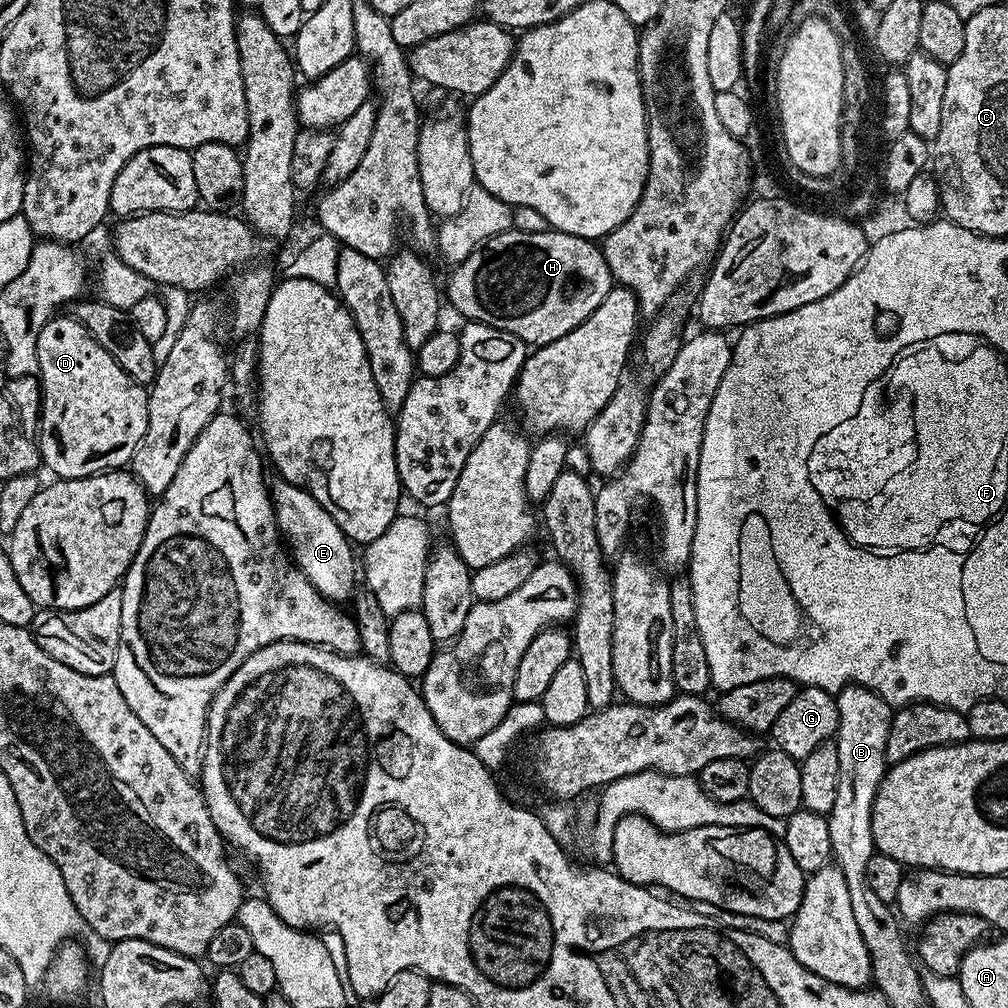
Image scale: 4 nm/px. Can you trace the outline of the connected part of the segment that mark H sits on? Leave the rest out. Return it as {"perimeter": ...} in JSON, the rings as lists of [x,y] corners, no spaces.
{"perimeter":[[[509,230],[490,238],[481,248],[475,248],[460,264],[451,269],[452,277],[446,284],[446,300],[456,312],[461,312],[465,321],[494,326],[522,338],[529,346],[539,346],[570,334],[574,326],[586,322],[602,298],[614,287],[610,270],[606,266],[601,245],[574,234],[549,230],[542,233],[524,233]]]}

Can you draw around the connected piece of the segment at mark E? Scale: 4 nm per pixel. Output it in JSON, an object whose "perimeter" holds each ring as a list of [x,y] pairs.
{"perimeter":[[[281,479],[275,483],[270,488],[272,508],[276,511],[276,526],[290,549],[291,559],[326,599],[351,601],[358,588],[358,560],[352,557],[353,545],[348,537],[338,522],[334,522],[334,518],[330,518],[330,514],[326,514],[326,510],[306,490]]]}

